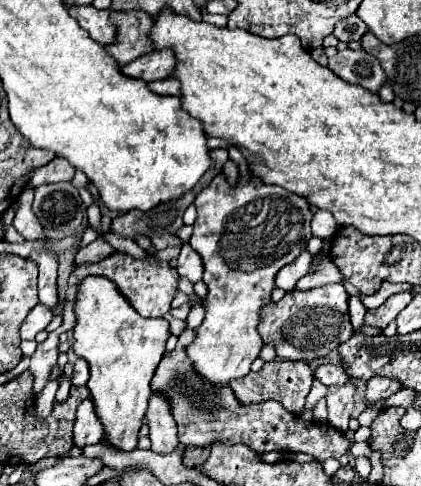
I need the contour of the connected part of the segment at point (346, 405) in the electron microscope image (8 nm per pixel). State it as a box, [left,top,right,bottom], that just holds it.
[326,380,356,432]

